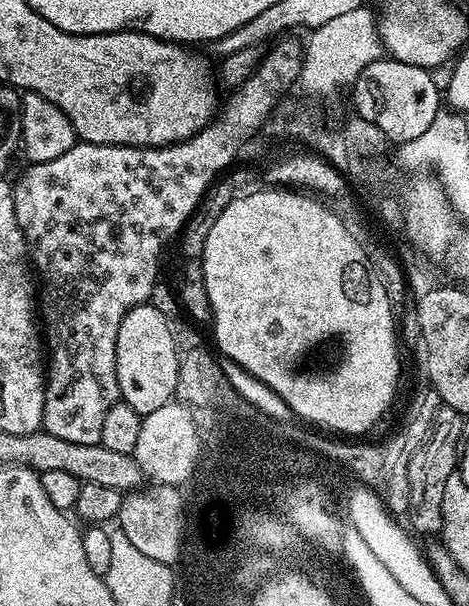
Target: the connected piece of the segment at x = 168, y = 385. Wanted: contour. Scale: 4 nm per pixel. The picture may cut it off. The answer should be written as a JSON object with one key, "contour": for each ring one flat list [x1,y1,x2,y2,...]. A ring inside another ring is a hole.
{"contour":[[152,303,137,305,119,323,119,339,115,343,115,371,121,400,142,415,159,411,170,404,177,392,179,359,177,338,173,336,167,320]]}

